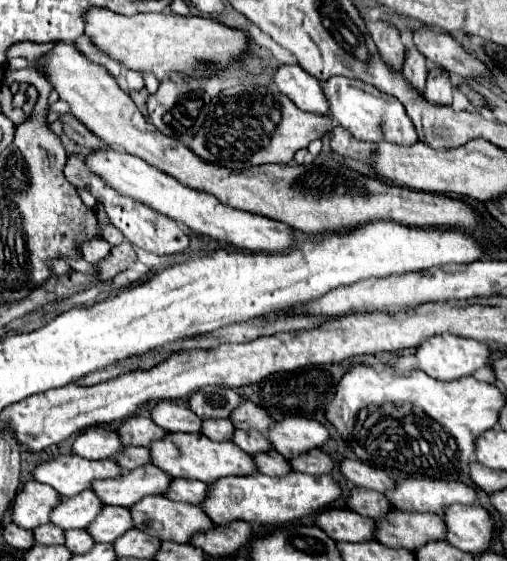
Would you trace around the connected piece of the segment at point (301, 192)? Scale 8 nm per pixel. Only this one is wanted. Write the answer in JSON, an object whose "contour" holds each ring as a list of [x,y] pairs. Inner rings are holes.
{"contour":[[[58,41],[50,55],[42,57],[40,63],[44,65],[46,75],[50,77],[60,99],[72,107],[72,115],[104,143],[112,149],[144,159],[152,167],[158,167],[192,189],[216,195],[230,207],[282,221],[308,235],[322,235],[338,229],[348,231],[376,219],[398,221],[412,227],[462,227],[468,231],[474,227],[484,229],[484,219],[462,201],[368,179],[334,159],[310,165],[260,165],[242,171],[230,171],[226,167],[206,163],[182,145],[182,141],[162,135],[152,123],[148,123],[130,95],[116,85],[114,77],[106,73],[104,67],[78,53],[72,43]]]}

